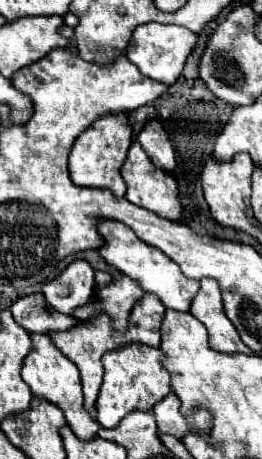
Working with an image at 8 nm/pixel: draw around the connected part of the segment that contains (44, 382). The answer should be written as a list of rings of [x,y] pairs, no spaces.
[[[31,334],[31,340],[33,340],[33,352],[25,358],[23,362],[23,370],[21,370],[21,378],[23,382],[31,388],[31,394],[33,398],[41,398],[41,400],[47,400],[51,404],[55,404],[57,408],[63,410],[65,414],[65,420],[69,424],[69,428],[73,430],[73,434],[83,440],[83,442],[89,442],[97,436],[101,424],[91,418],[83,406],[83,392],[81,392],[81,380],[79,380],[79,370],[77,366],[67,360],[49,340],[47,334]]]

